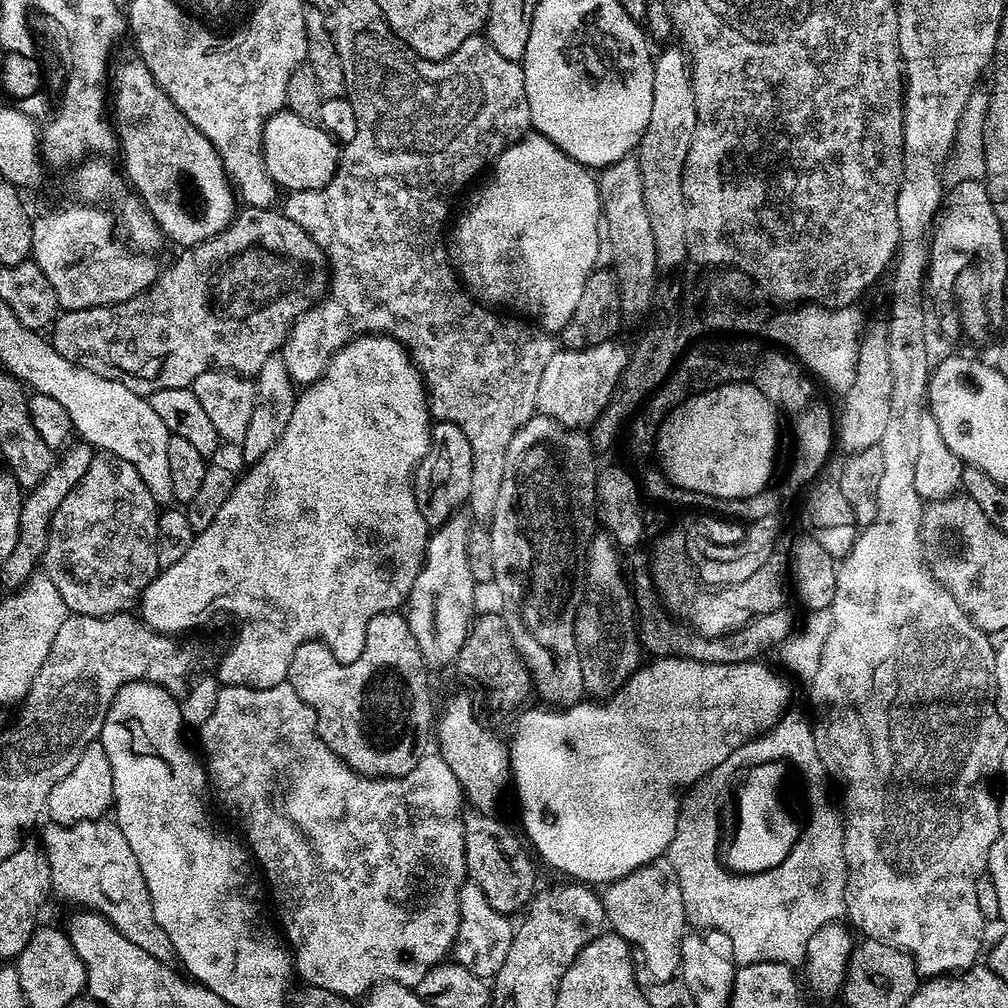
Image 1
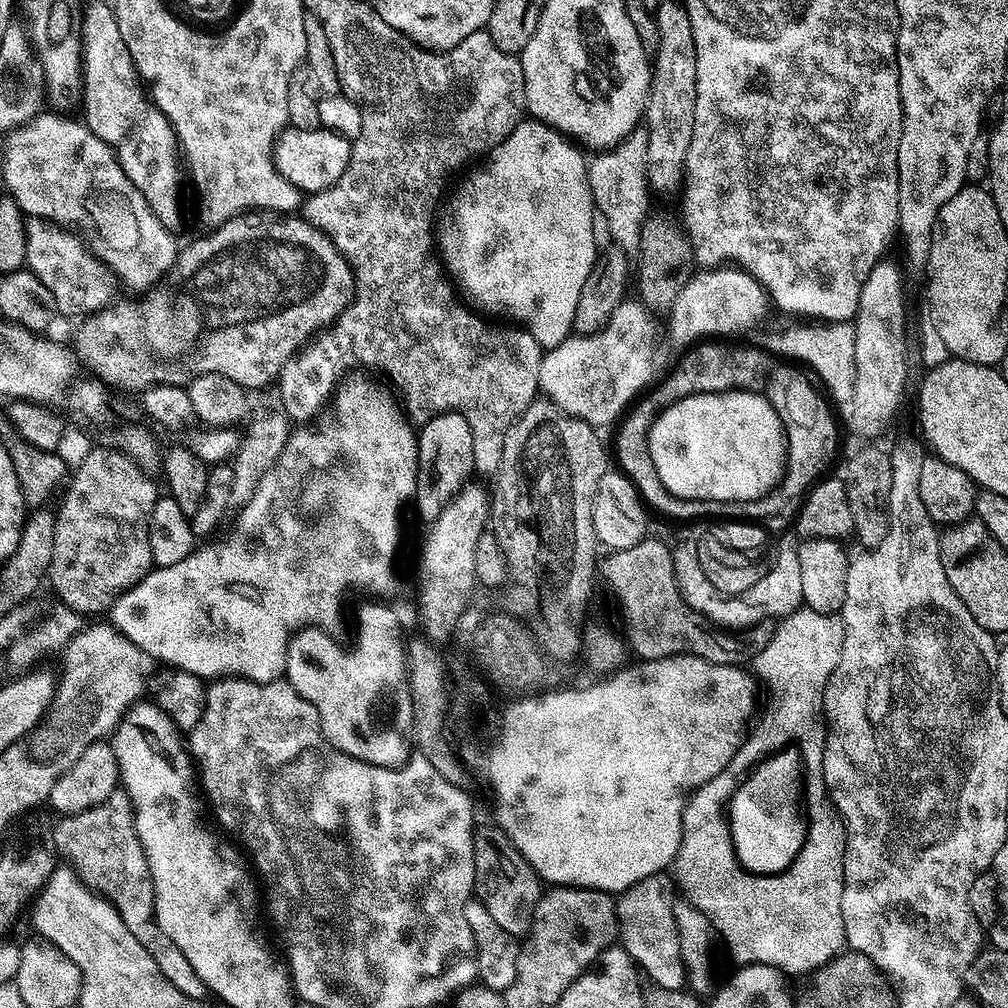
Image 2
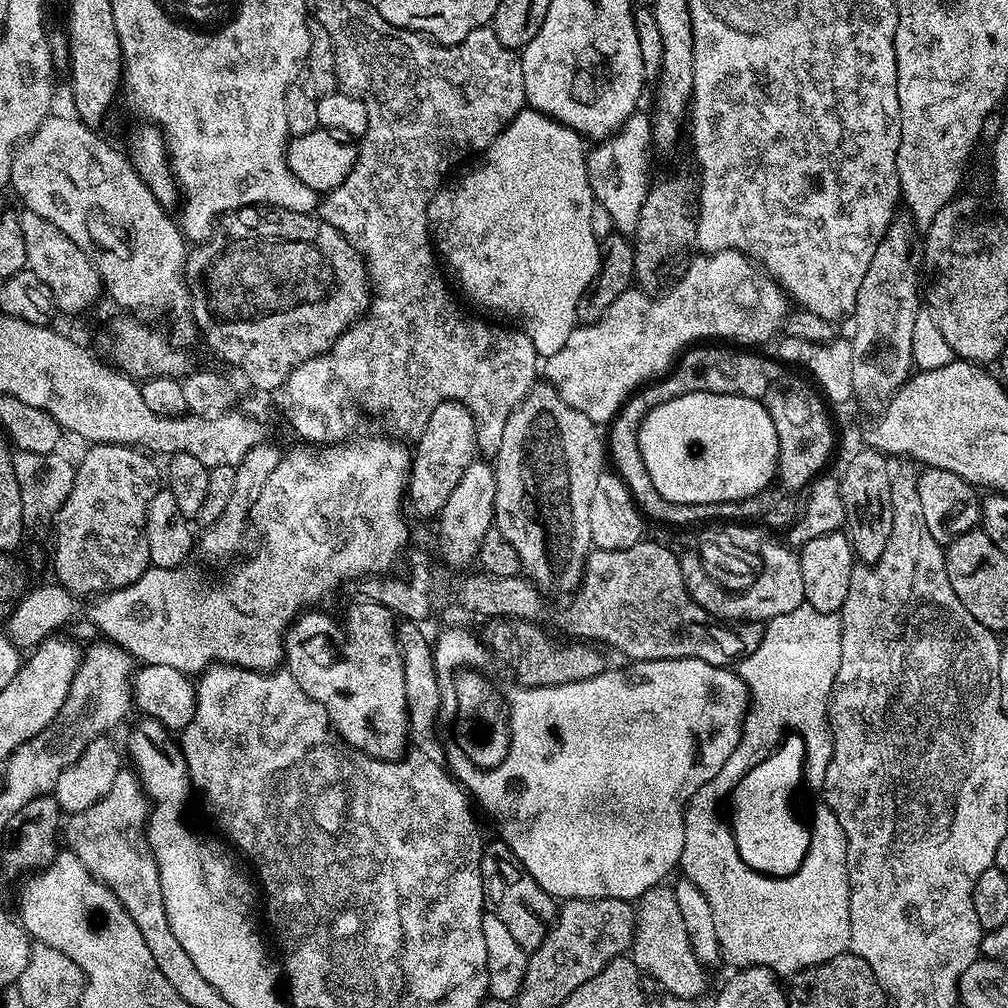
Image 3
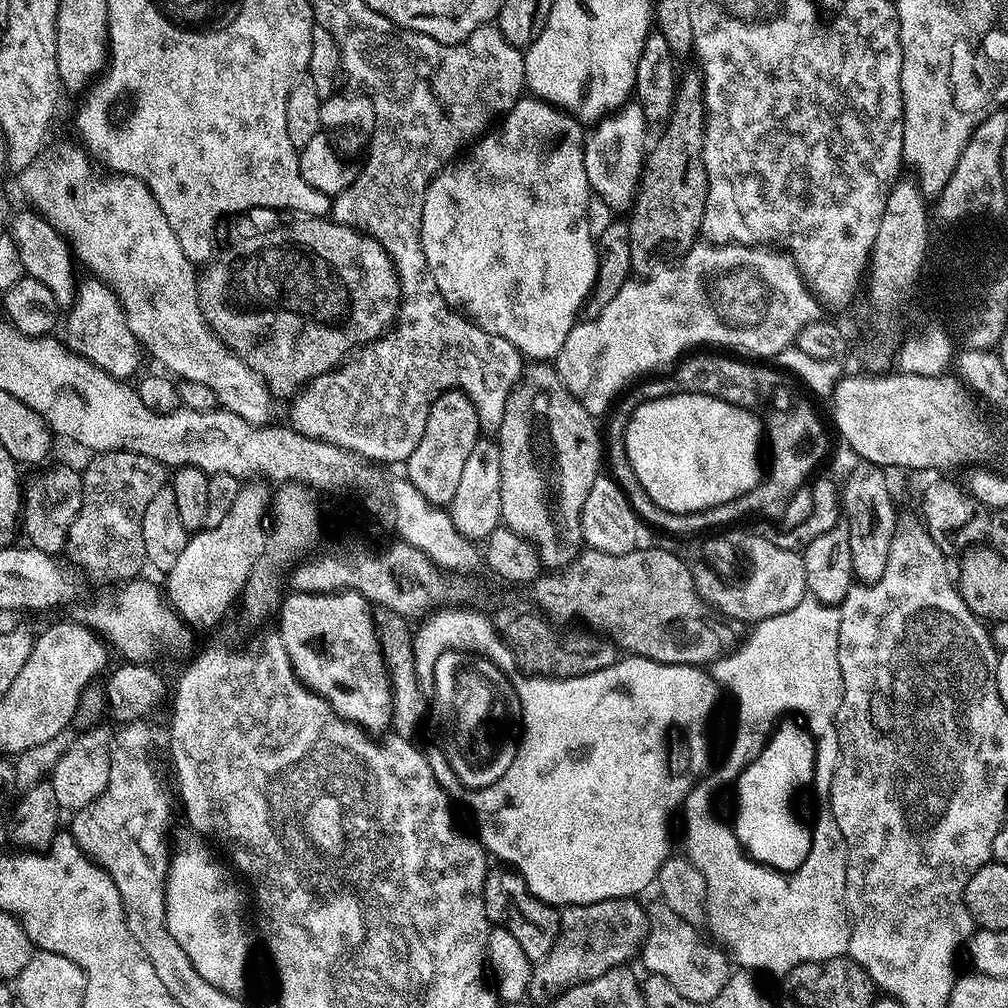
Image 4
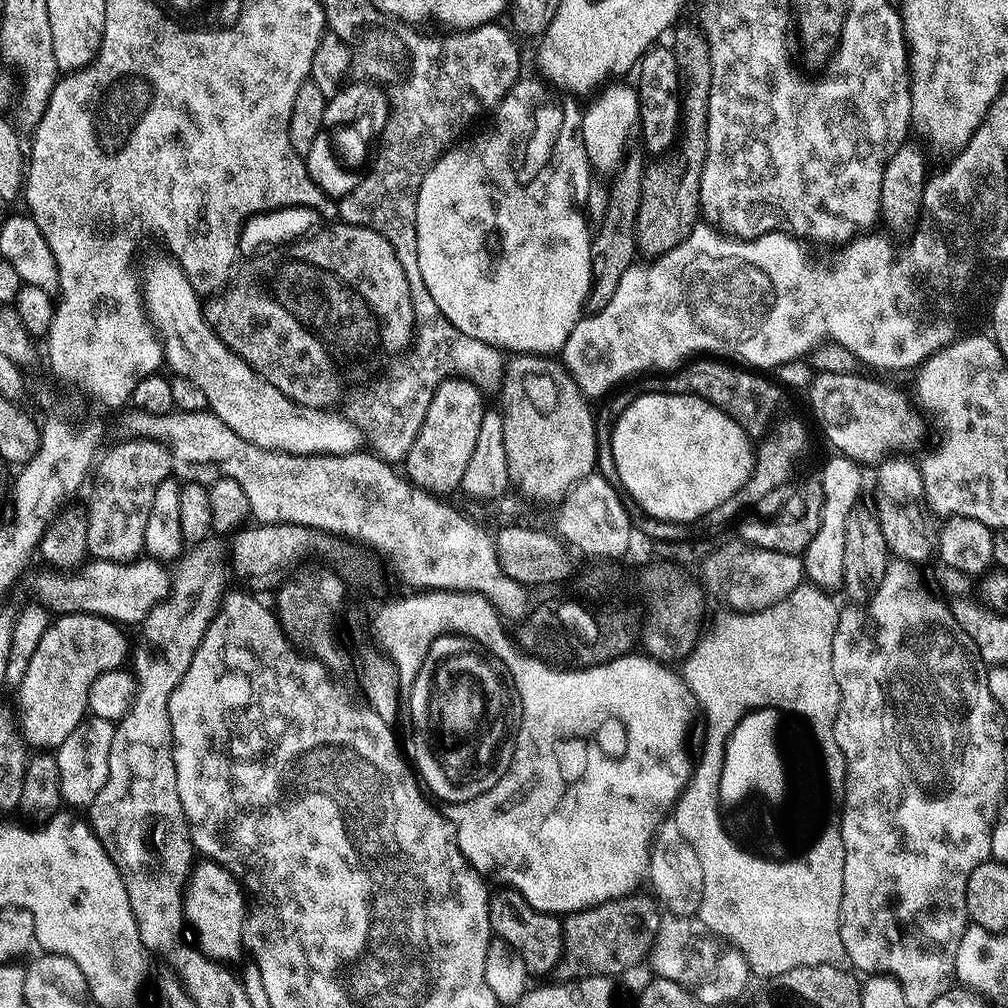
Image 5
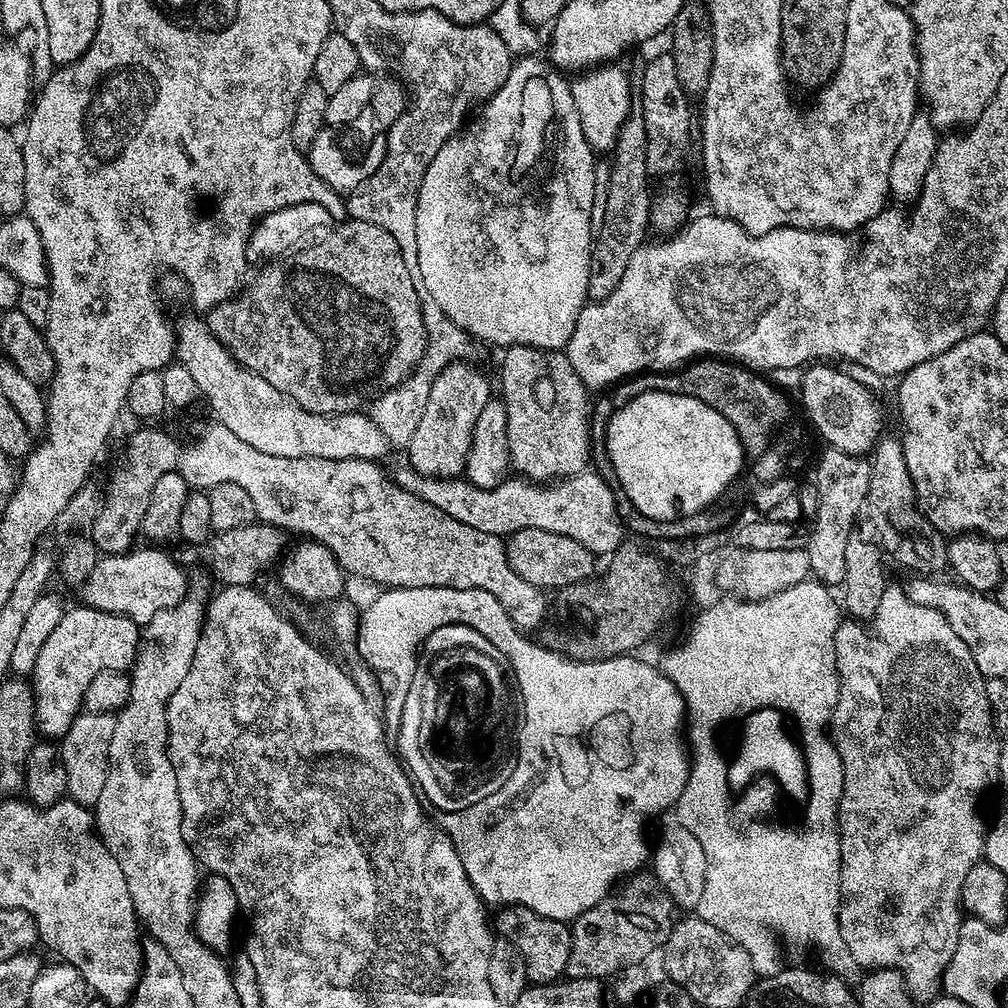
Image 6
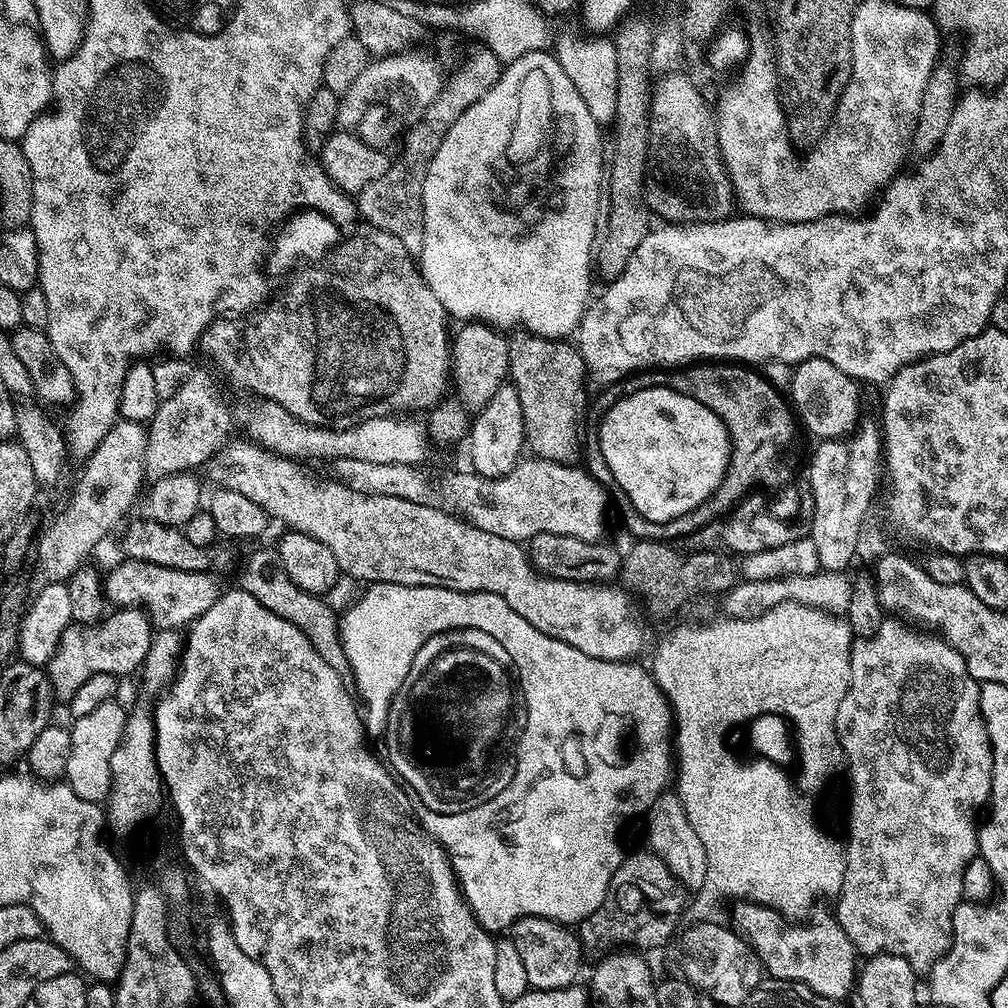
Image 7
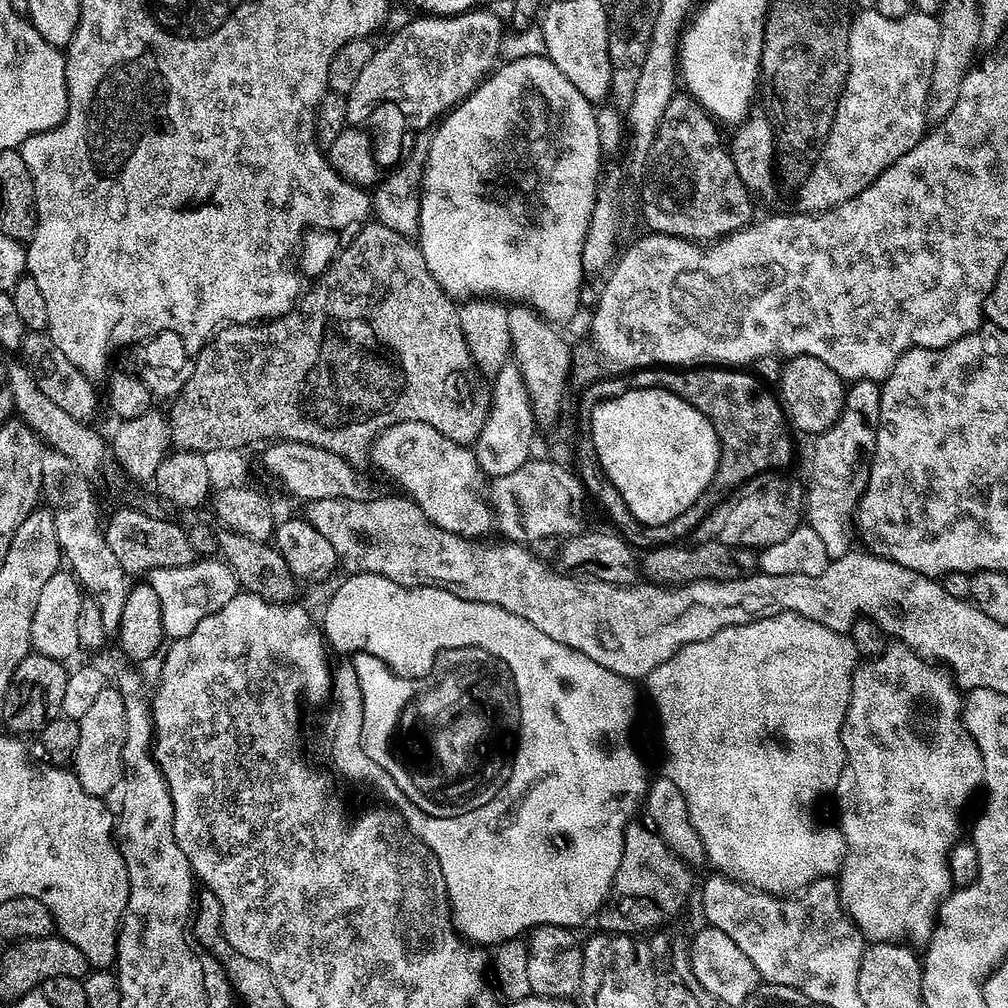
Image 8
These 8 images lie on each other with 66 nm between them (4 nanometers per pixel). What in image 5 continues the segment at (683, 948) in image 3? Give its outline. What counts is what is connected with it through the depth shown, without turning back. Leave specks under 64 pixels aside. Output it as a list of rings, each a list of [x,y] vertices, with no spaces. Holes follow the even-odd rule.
[[[665,915],[660,922],[660,929],[652,943],[650,964],[652,960],[652,972],[662,978],[670,978],[670,982],[678,982],[689,994],[702,1006],[708,1004],[728,1004],[736,1000],[748,988],[750,981],[750,969],[746,958],[737,948],[729,946],[715,936],[707,926],[698,918],[691,916]]]

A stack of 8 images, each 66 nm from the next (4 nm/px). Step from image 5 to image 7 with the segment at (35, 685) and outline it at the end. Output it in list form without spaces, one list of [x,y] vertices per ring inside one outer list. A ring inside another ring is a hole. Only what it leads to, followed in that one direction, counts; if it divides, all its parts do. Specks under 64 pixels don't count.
[[[117,607],[109,611],[98,624],[73,623],[62,634],[56,653],[48,659],[46,671],[52,691],[61,701],[67,702],[72,695],[94,674],[110,674],[117,678],[128,676],[131,672],[139,673],[144,666],[146,650],[154,635],[154,625],[148,618],[147,611],[139,608]]]

